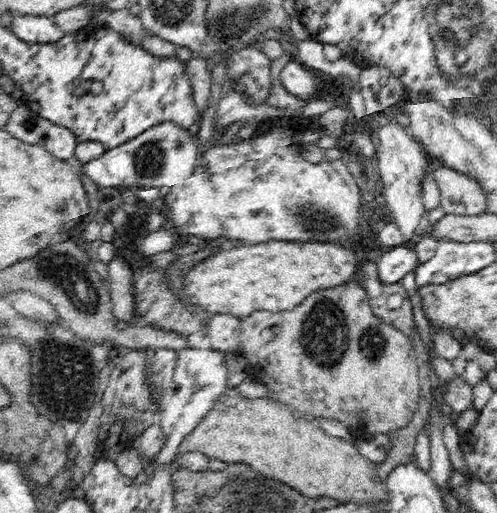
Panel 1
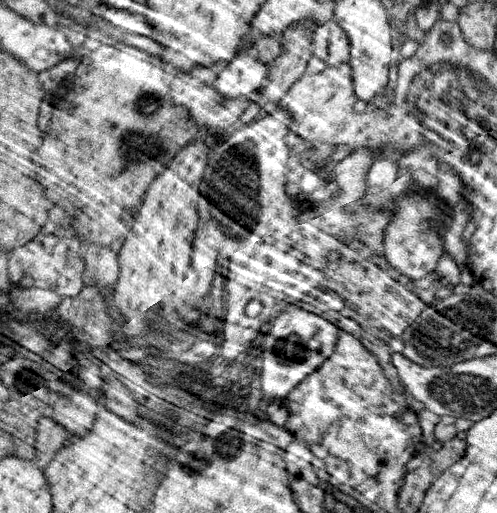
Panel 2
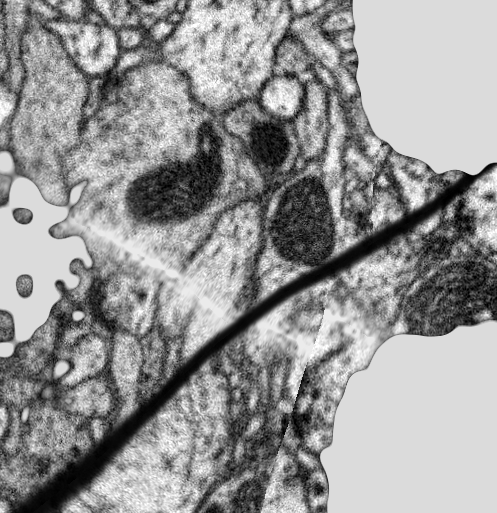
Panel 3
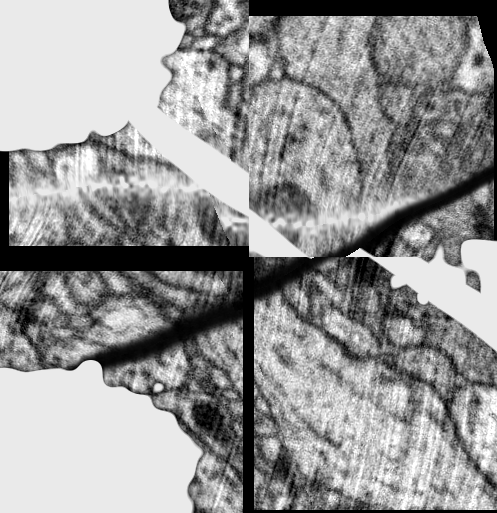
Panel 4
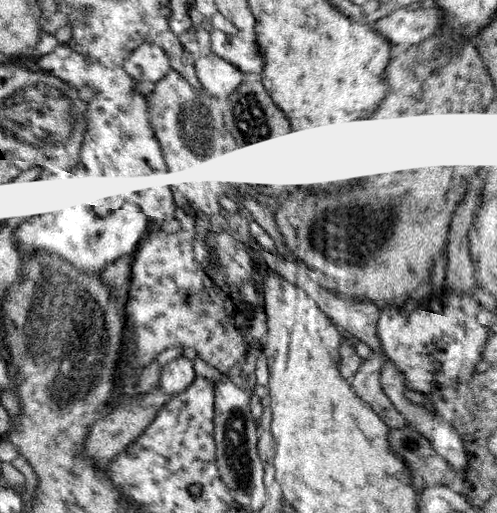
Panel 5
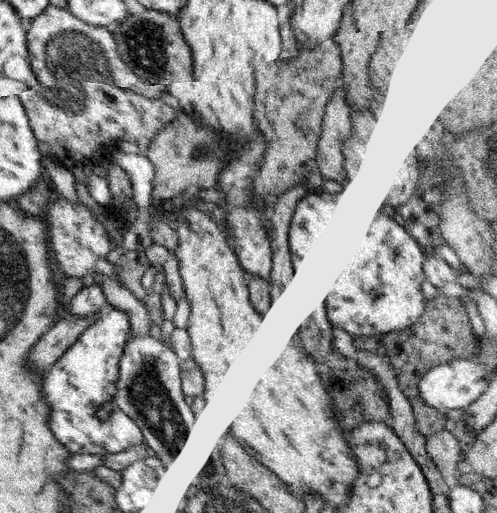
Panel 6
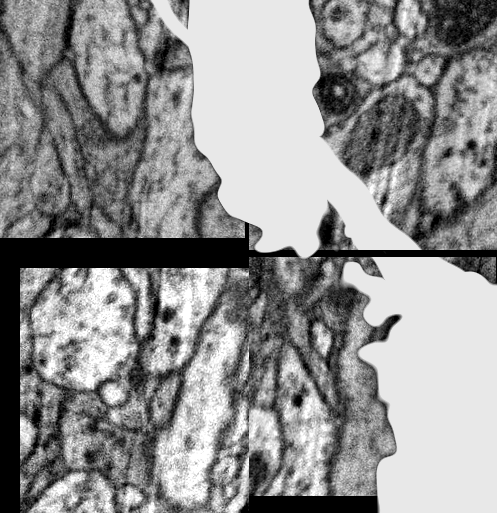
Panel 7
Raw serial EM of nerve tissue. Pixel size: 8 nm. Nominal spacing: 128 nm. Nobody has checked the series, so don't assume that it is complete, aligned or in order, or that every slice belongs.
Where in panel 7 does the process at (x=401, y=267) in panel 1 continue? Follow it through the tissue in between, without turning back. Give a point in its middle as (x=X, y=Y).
(x=385, y=63)

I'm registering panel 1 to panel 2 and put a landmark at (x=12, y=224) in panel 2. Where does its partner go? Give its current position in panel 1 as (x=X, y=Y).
(x=219, y=432)

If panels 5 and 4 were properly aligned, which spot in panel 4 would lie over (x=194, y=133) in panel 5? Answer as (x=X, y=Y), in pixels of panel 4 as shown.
(x=51, y=229)

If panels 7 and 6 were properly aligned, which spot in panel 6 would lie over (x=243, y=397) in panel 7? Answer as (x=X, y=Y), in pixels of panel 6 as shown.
(x=187, y=318)

